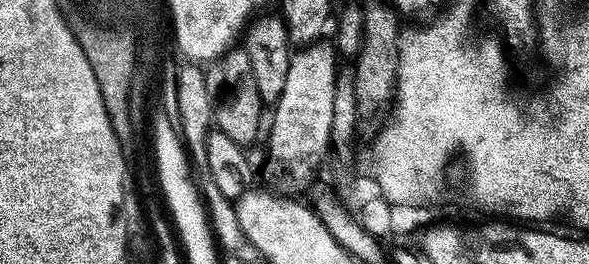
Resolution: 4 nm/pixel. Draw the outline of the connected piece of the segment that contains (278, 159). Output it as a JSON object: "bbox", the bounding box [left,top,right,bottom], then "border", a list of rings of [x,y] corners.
{"bbox":[266,40,340,192],"border":[[[326,40],[312,42],[291,53],[284,92],[280,92],[280,100],[273,107],[274,119],[268,122],[270,163],[266,166],[266,174],[279,186],[279,191],[298,192],[294,190],[308,185],[321,168],[322,161],[328,158],[339,67],[340,55]]]}

